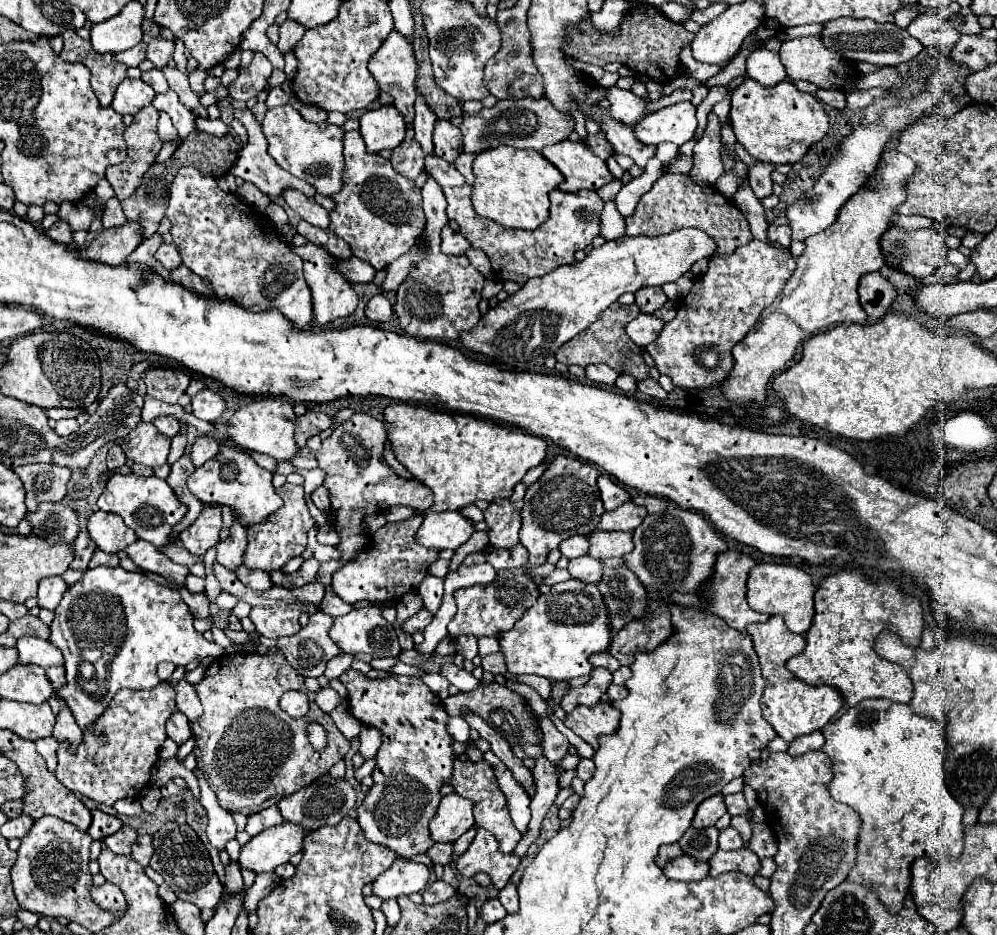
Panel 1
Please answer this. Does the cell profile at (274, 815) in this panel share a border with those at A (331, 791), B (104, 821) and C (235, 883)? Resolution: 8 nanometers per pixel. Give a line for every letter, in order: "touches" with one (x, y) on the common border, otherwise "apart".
A: touches (280, 812)
B: apart
C: apart

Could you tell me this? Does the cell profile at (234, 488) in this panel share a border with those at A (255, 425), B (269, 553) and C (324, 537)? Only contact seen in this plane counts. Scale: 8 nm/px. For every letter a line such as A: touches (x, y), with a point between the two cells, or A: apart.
A: touches (233, 442)
B: touches (272, 512)
C: apart

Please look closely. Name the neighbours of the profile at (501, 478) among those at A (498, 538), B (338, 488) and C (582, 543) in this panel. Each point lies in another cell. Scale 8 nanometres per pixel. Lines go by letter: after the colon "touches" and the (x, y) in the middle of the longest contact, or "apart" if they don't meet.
A: touches (508, 496)
B: touches (430, 491)
C: apart

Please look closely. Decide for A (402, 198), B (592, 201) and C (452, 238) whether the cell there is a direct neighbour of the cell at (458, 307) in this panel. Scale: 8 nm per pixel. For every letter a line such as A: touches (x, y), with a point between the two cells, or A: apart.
A: touches (424, 216)
B: touches (443, 192)
C: touches (440, 245)

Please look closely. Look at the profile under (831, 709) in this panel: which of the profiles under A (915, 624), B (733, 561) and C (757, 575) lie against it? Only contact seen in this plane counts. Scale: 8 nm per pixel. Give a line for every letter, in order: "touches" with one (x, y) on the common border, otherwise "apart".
A: touches (808, 682)
B: touches (756, 622)
C: touches (787, 625)

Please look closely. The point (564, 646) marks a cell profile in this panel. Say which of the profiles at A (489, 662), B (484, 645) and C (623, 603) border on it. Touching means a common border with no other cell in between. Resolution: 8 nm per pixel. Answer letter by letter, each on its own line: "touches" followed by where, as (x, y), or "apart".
A: touches (504, 660)
B: touches (498, 644)
C: touches (605, 609)

